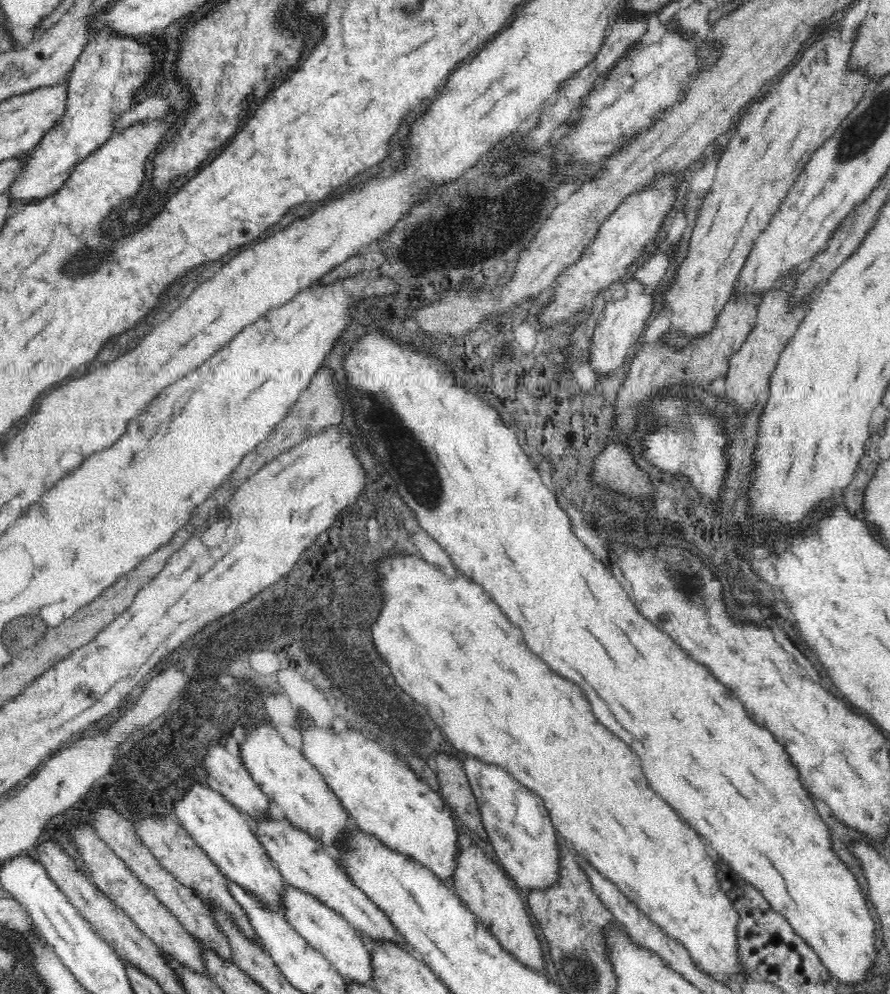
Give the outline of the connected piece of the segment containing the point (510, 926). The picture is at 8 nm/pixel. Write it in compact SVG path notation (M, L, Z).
M470 844L468 848L460 846L458 868L455 876L455 894L462 900L466 908L476 916L512 959L524 965L525 968L538 974L546 974L546 962L542 954L542 944L534 932L532 920L526 914L521 892L513 881L496 863L493 863L480 847Z

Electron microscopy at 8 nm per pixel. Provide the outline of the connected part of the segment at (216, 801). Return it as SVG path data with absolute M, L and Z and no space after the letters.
M198 782L183 788L178 800L172 802L172 812L189 836L219 868L226 881L232 882L250 897L254 897L264 911L285 914L284 898L289 885L268 856L264 845L257 839L256 831L245 815L212 786L204 786Z

